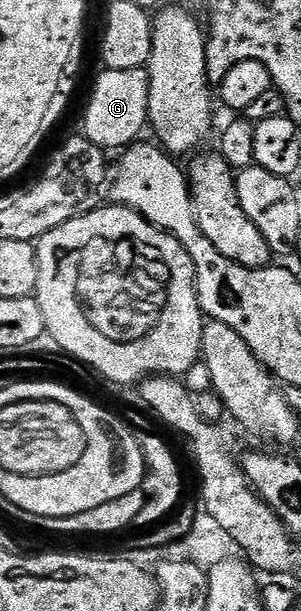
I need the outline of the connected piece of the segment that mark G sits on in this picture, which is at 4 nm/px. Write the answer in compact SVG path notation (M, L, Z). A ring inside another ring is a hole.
M145 67L118 71L105 69L102 72L89 95L89 104L85 107L84 138L102 149L124 149L142 138L141 130L149 123L149 72Z

